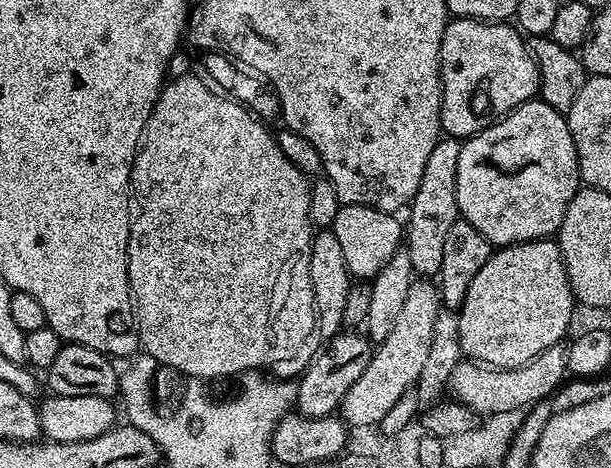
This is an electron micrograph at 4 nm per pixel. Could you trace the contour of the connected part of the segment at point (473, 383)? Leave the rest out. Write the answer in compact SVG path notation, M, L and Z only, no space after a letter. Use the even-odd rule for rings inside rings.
M556 345L545 349L537 357L533 357L533 361L520 367L495 370L474 361L460 361L453 369L449 391L450 394L455 394L452 396L458 402L466 407L472 407L480 417L495 414L507 415L518 407L527 409L543 399L548 399L563 386L568 375L567 347Z

